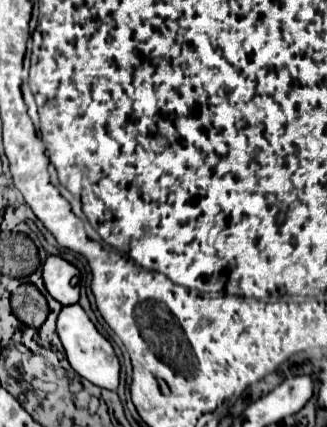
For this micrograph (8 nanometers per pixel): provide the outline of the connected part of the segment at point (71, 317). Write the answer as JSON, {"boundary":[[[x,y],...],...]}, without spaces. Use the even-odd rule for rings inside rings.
{"boundary":[[[74,303],[74,305],[66,305],[62,307],[60,315],[58,315],[58,323],[56,323],[56,331],[58,337],[66,349],[66,357],[72,365],[72,369],[88,379],[90,383],[104,387],[104,389],[116,389],[118,387],[118,379],[120,379],[120,363],[118,357],[114,353],[114,347],[110,345],[108,339],[104,339],[98,329],[94,327],[94,323],[90,321],[90,317],[86,315],[86,311]]]}

